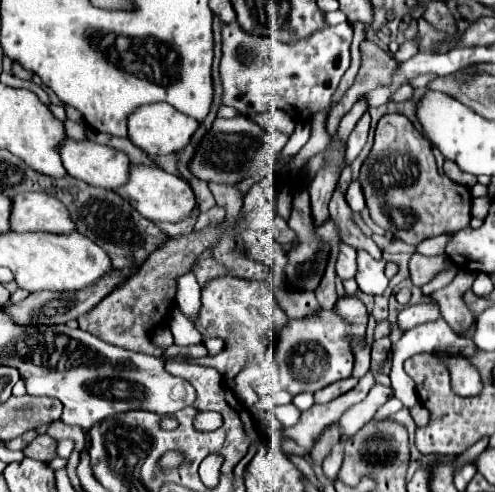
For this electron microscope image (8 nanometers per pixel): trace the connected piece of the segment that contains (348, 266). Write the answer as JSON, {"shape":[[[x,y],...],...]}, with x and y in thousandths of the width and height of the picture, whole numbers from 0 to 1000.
{"shape":[[[689,496],[689,512],[681,524],[681,561],[689,569],[705,569],[717,565],[717,553],[721,553],[721,508],[701,496]]]}

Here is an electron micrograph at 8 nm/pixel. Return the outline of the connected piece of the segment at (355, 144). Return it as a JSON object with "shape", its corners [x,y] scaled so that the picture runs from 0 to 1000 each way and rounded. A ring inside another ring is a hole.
{"shape":[[[737,228],[737,232],[729,236],[729,244],[717,252],[717,260],[713,260],[709,276],[705,276],[701,313],[697,313],[701,333],[709,333],[709,329],[725,317],[725,309],[733,305],[733,297],[737,297],[737,289],[741,289],[741,272],[745,272],[745,252],[749,252],[749,240],[745,240],[745,232]]]}

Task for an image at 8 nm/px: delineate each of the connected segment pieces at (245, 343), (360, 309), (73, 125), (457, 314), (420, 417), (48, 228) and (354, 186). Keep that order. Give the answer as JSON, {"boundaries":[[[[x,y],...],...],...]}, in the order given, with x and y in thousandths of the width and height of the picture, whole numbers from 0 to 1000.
{"boundaries":[[[[442,561],[406,589],[406,634],[394,667],[418,687],[446,687],[455,707],[434,728],[402,728],[402,740],[430,744],[455,768],[475,768],[507,732],[515,715],[543,715],[539,679],[547,671],[568,671],[584,659],[584,642],[564,626],[552,585],[539,573],[487,569],[467,561]]],[[[693,606],[681,618],[685,634],[669,630],[653,630],[653,638],[644,646],[612,646],[612,654],[604,650],[588,650],[588,663],[580,663],[580,671],[572,671],[572,679],[564,679],[564,695],[560,695],[560,732],[564,732],[564,760],[568,760],[568,785],[584,797],[584,801],[608,801],[608,797],[640,797],[653,785],[705,768],[717,744],[717,703],[705,695],[709,687],[737,687],[737,667],[741,667],[741,630],[733,622],[729,610],[721,606]]],[[[135,244],[135,248],[131,248],[131,268],[135,268],[135,276],[147,280],[147,285],[176,285],[172,252],[168,252],[168,248],[143,248],[143,244]]],[[[931,549],[907,581],[871,598],[871,606],[887,614],[891,630],[899,634],[899,650],[915,671],[927,671],[927,663],[943,663],[943,654],[952,654],[952,634],[935,614],[935,598],[952,585],[956,569],[960,557]]],[[[842,821],[842,825],[830,829],[830,846],[834,846],[834,854],[838,854],[838,862],[842,862],[846,870],[855,870],[855,866],[863,866],[863,862],[871,858],[867,833],[863,833],[859,825],[851,825],[851,821]]],[[[55,390],[26,402],[22,463],[30,472],[156,472],[139,427],[115,402],[91,390]]],[[[713,366],[697,390],[697,407],[709,419],[713,431],[729,431],[737,423],[737,402],[733,402],[733,386],[729,386],[729,370]]]]}

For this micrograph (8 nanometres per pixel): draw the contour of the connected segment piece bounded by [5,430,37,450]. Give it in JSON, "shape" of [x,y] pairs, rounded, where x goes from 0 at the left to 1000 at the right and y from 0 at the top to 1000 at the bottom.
{"shape":[[[59,874],[55,882],[42,882],[38,890],[26,890],[22,898],[14,898],[10,902],[10,911],[14,915],[51,915],[63,898],[67,898],[67,890],[75,886],[75,878],[67,878],[67,874]]]}

